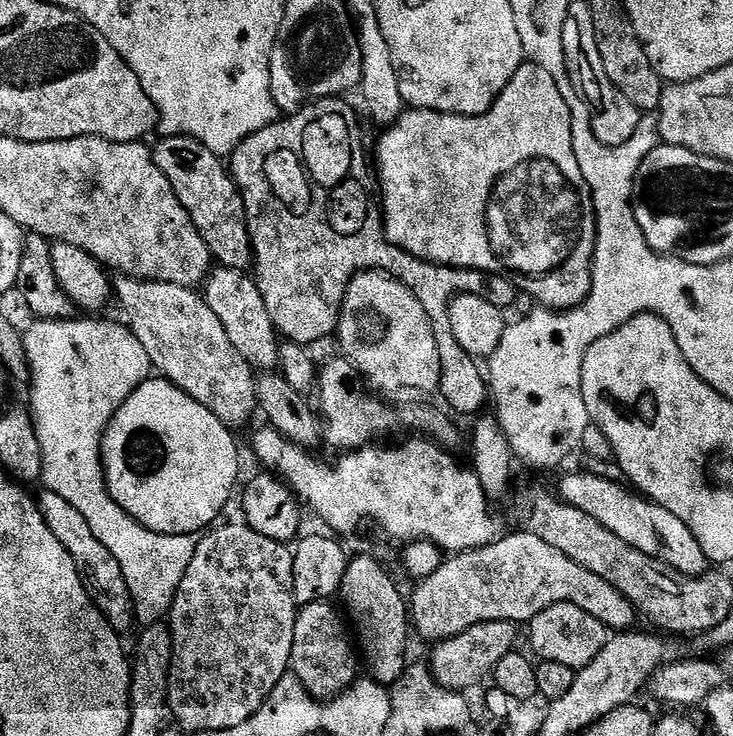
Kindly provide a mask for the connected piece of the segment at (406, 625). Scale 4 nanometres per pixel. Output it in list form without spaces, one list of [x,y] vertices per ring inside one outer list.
[[[354,555],[348,560],[348,569],[342,578],[342,586],[338,593],[339,599],[344,599],[344,604],[348,607],[347,619],[352,619],[352,624],[356,627],[358,642],[358,652],[362,657],[362,664],[368,667],[367,675],[381,686],[391,686],[402,678],[404,669],[410,663],[408,657],[408,632],[410,634],[409,601],[406,596],[400,593],[398,585],[392,581],[392,576],[375,560],[372,556]]]

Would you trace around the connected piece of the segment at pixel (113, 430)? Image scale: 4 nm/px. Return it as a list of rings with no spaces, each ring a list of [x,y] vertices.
[[[159,383],[138,386],[108,423],[100,446],[104,480],[114,502],[151,532],[161,532],[164,536],[200,534],[220,520],[220,511],[227,506],[236,488],[236,479],[240,476],[240,452],[235,442],[228,440],[228,425],[220,423],[211,410],[201,406],[177,384]]]

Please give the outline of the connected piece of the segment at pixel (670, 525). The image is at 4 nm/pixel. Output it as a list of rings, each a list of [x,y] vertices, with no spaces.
[[[572,472],[561,478],[558,496],[600,522],[606,530],[636,547],[642,554],[652,556],[675,571],[690,576],[700,576],[709,571],[710,565],[706,554],[702,554],[702,546],[698,546],[698,538],[690,534],[690,526],[686,526],[682,518],[674,518],[674,514],[665,508],[659,508],[651,500],[621,484],[615,484],[604,476],[595,476],[592,472]]]

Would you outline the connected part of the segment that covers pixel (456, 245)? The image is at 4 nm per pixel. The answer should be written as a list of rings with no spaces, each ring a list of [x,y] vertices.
[[[531,62],[520,65],[520,69],[510,78],[508,85],[502,90],[500,99],[492,105],[490,112],[483,112],[481,116],[451,116],[445,112],[425,112],[423,110],[405,110],[400,113],[395,124],[385,127],[380,136],[380,145],[376,148],[376,164],[380,167],[380,192],[384,195],[382,200],[382,215],[384,217],[384,233],[388,236],[388,241],[396,244],[402,250],[406,250],[410,255],[416,256],[419,260],[426,260],[430,264],[438,264],[445,268],[471,268],[473,272],[493,274],[500,272],[501,265],[498,257],[491,250],[490,238],[487,232],[487,208],[489,186],[495,186],[496,180],[509,170],[512,164],[516,164],[523,159],[528,152],[548,152],[554,154],[560,162],[564,162],[570,170],[572,164],[578,164],[578,158],[574,158],[574,150],[571,143],[556,143],[556,104],[558,105],[558,93],[554,78],[547,70],[542,70],[542,66]]]

